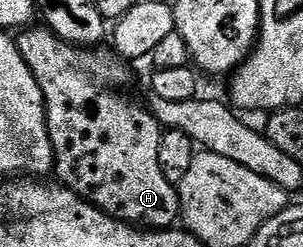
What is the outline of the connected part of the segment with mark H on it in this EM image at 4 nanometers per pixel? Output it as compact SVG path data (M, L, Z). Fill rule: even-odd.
M30 27L19 32L16 40L24 63L28 63L44 95L57 180L84 198L88 204L96 206L110 217L115 217L117 221L145 227L151 231L175 228L180 221L182 205L178 201L176 186L164 179L164 171L160 171L160 139L164 132L162 124L145 104L137 105L136 102L110 90L113 85L126 85L130 81L130 73L125 69L127 66L123 58L106 47L70 45L56 36L50 28L38 28Z

